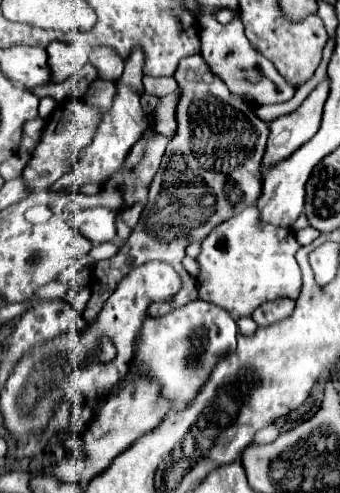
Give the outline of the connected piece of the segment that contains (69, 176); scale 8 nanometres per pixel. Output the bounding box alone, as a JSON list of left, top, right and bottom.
[50,49,148,191]

